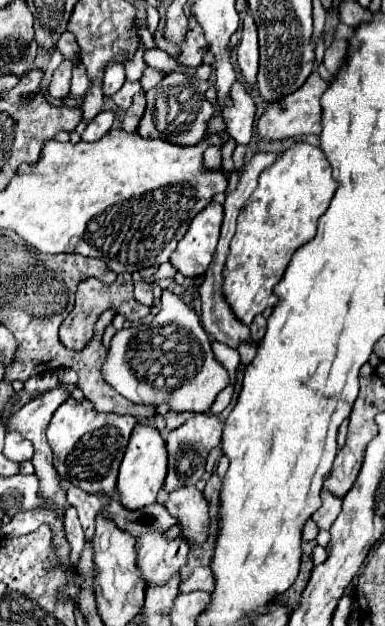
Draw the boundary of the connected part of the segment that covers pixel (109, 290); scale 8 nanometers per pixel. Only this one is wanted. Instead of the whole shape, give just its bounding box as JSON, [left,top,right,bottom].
[60,273,150,351]

